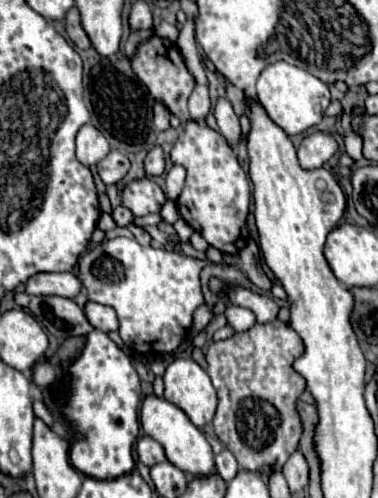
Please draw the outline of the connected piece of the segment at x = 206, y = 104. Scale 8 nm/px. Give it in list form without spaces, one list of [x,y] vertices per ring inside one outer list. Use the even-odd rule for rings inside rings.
[[[196,85],[194,91],[190,93],[188,99],[188,109],[190,117],[196,121],[204,121],[204,117],[210,111],[210,97],[208,97],[208,87],[206,85]]]

